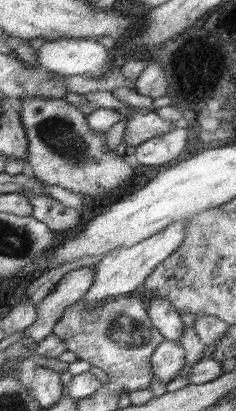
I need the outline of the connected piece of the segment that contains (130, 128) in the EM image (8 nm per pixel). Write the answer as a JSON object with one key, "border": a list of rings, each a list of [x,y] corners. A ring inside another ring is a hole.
{"border":[[[133,108],[131,115],[126,115],[126,129],[124,139],[126,144],[138,147],[152,138],[168,134],[175,130],[172,121],[168,121],[156,111],[150,111],[147,108]]]}

